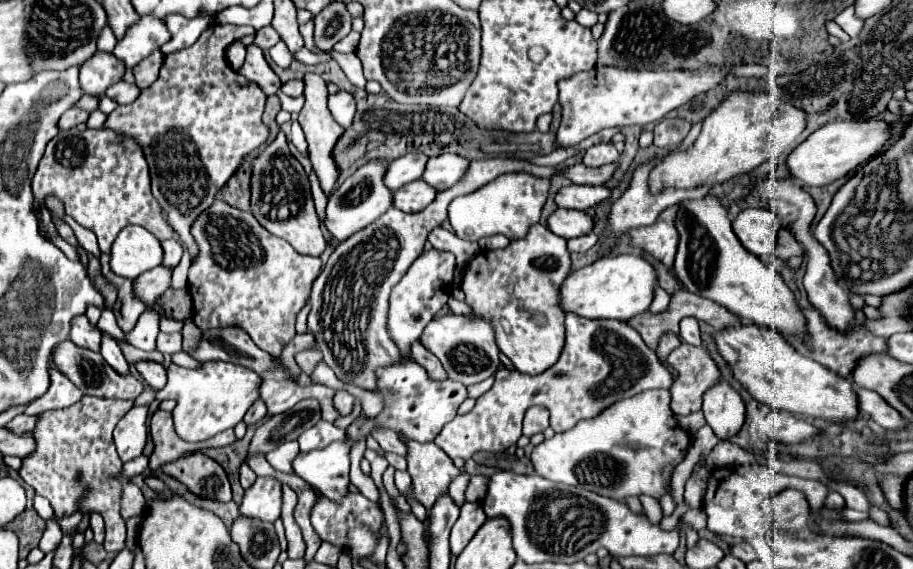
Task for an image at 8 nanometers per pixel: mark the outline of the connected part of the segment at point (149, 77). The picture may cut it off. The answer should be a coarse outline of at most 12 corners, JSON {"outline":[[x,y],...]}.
{"outline":[[154,52],[134,68],[140,90],[148,88],[160,72],[164,54]]}

